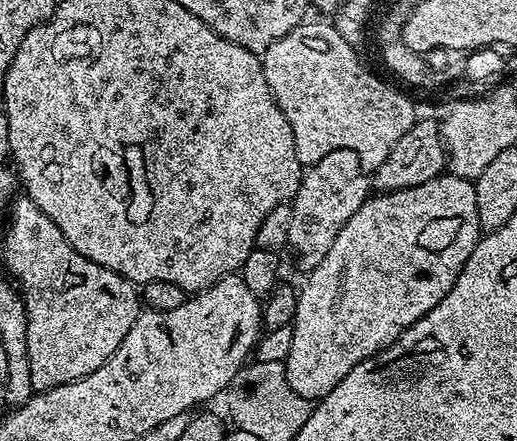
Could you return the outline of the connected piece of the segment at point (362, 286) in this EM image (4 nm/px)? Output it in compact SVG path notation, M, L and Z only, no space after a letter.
M443 173L432 181L424 181L424 185L412 185L412 189L367 198L360 209L348 217L344 229L336 233L332 249L328 249L320 265L309 271L306 284L298 291L292 349L288 349L285 362L288 385L292 385L300 397L311 401L323 399L360 361L387 351L408 327L444 301L479 238L476 189L469 179Z

